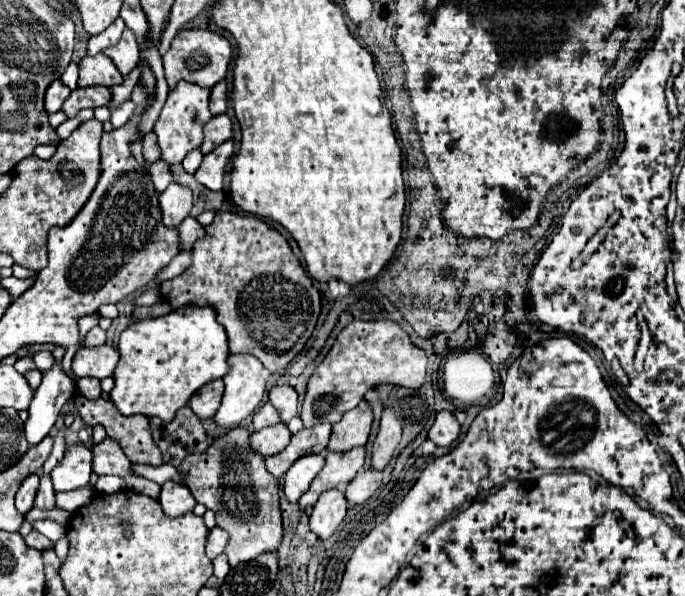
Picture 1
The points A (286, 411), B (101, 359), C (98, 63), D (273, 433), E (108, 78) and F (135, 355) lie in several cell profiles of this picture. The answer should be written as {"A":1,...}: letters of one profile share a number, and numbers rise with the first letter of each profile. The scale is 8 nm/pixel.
{"A":1,"B":2,"C":3,"D":4,"E":3,"F":5}

